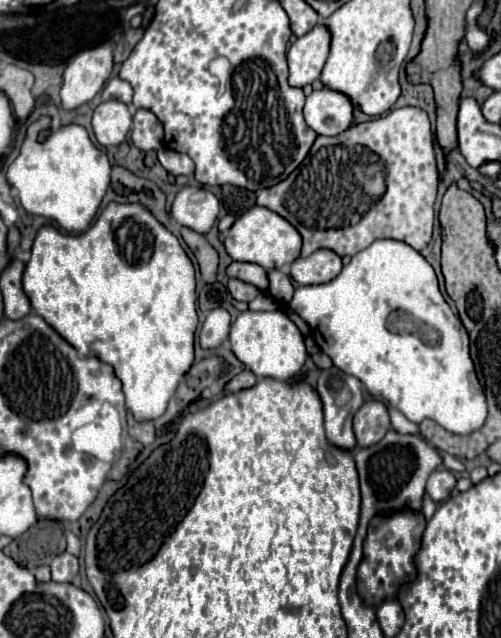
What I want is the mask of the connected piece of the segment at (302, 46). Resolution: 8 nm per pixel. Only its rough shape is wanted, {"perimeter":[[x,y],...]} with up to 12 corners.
{"perimeter":[[322,23],[288,49],[288,83],[314,83],[330,53]]}

